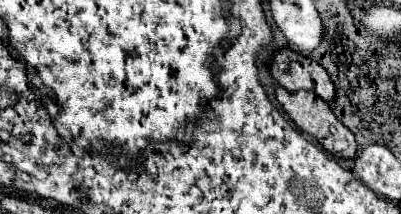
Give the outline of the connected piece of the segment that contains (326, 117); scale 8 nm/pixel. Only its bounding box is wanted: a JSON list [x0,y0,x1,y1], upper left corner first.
[274,85,356,159]

